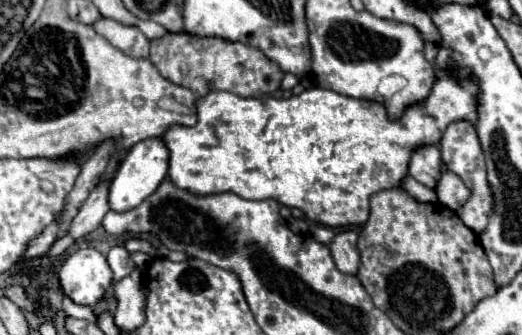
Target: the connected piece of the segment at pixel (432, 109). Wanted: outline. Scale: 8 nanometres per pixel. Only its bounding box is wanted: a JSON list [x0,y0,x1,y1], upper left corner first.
[162,71,476,227]

